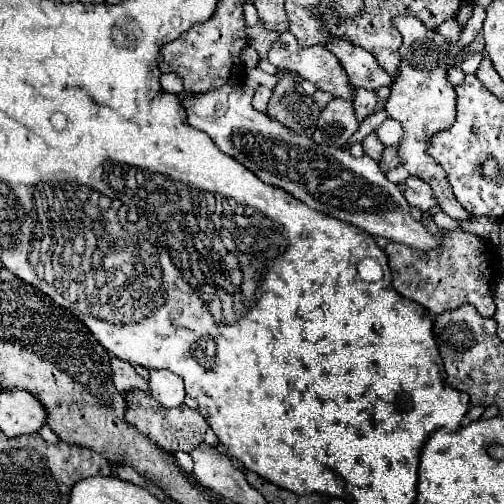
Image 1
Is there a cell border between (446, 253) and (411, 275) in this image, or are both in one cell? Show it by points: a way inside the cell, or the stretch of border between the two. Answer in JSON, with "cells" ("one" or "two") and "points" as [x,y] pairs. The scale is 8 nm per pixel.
{"cells":"one","points":[[438,273],[423,276]]}

